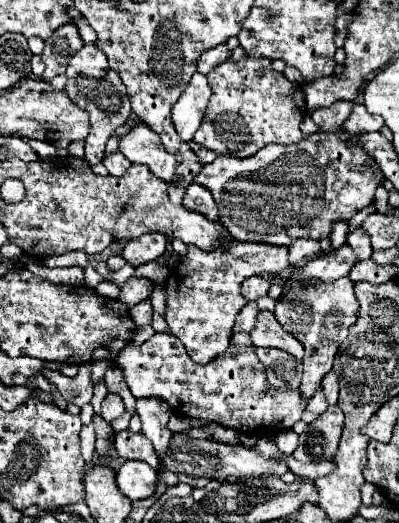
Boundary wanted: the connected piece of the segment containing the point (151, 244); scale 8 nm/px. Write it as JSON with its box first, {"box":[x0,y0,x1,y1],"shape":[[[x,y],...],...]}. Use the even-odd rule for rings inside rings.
{"box":[122,234,166,266],"shape":[[[142,234],[140,238],[126,242],[122,256],[126,258],[126,262],[140,266],[140,264],[160,258],[164,254],[164,250],[166,250],[166,236],[164,234]]]}

